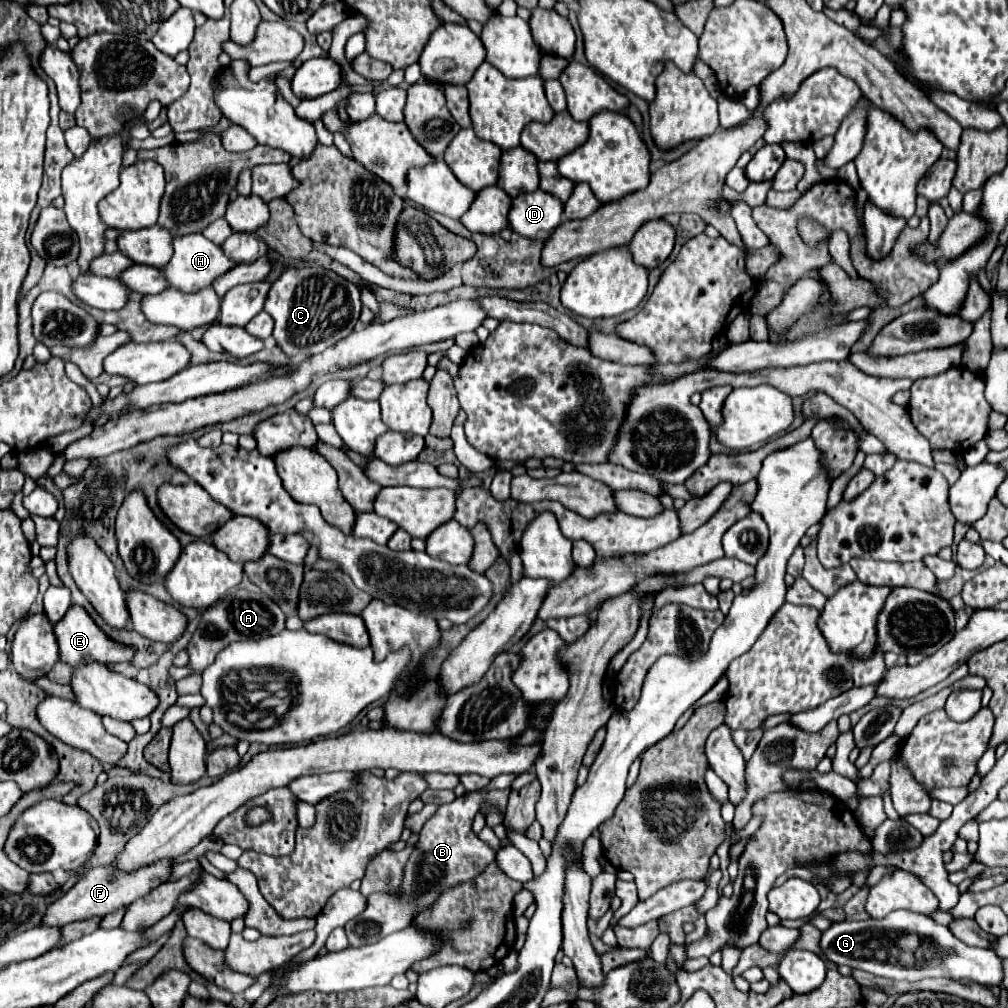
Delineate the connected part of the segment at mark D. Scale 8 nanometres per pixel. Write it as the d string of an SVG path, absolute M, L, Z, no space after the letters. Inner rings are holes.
M543 190L521 192L513 198L509 226L525 238L547 238L561 224L561 214L563 202L555 196Z

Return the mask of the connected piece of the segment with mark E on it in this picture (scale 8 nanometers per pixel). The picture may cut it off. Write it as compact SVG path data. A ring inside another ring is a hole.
M71 606L67 610L67 614L57 624L53 624L53 634L59 644L61 660L65 664L69 664L71 668L77 668L79 664L89 664L89 662L109 666L109 664L117 664L117 662L129 662L133 658L133 650L129 646L121 646L121 644L109 640L81 606Z

